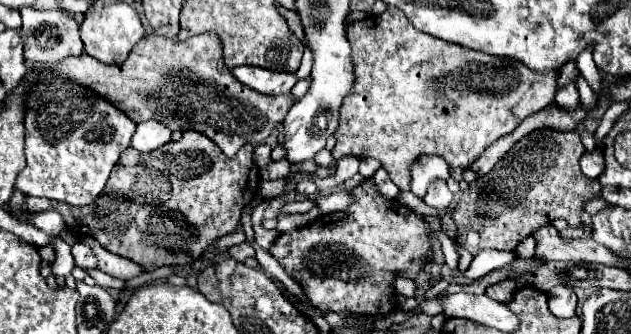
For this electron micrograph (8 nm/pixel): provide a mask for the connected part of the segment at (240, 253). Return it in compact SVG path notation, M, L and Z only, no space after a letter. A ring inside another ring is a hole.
M242 242L242 244L238 244L238 246L234 246L234 248L230 250L230 256L244 262L246 258L254 258L256 252L254 252L254 248L250 246L250 242Z

